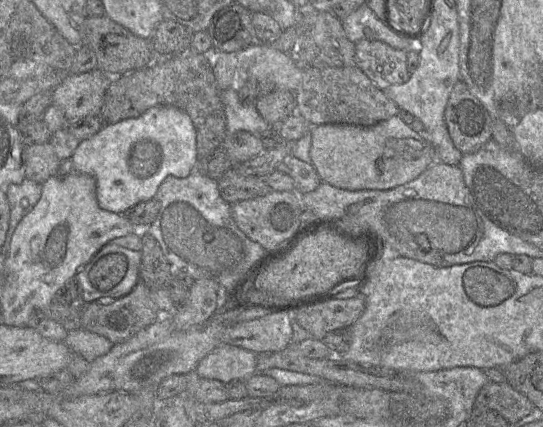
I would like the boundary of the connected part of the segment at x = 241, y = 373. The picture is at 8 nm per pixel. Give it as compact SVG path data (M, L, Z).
M222 344L208 353L195 371L205 379L227 384L234 380L245 381L257 373L257 354L244 348Z

